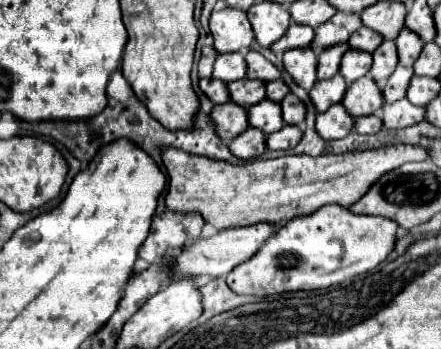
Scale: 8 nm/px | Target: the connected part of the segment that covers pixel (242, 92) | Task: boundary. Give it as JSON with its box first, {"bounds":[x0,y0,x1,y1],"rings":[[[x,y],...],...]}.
{"bounds":[228,77,266,107],"rings":[[[248,77],[228,83],[228,91],[230,91],[230,101],[242,107],[252,107],[260,103],[266,95],[264,83],[258,79],[248,79]]]}

